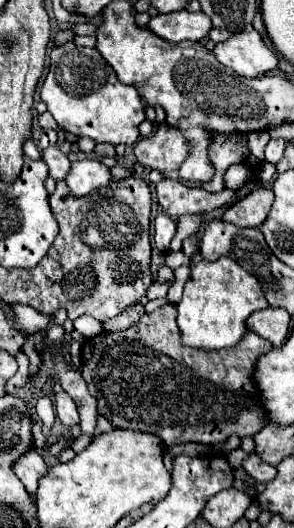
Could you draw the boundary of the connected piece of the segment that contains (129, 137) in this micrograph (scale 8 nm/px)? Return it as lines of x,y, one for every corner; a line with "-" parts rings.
74,42
56,46
50,52
48,76
40,92
48,112
54,116
60,128
92,138
94,142
110,144
134,144
140,136
138,124
144,120
144,104
134,86
118,82
112,66
94,48
76,46

